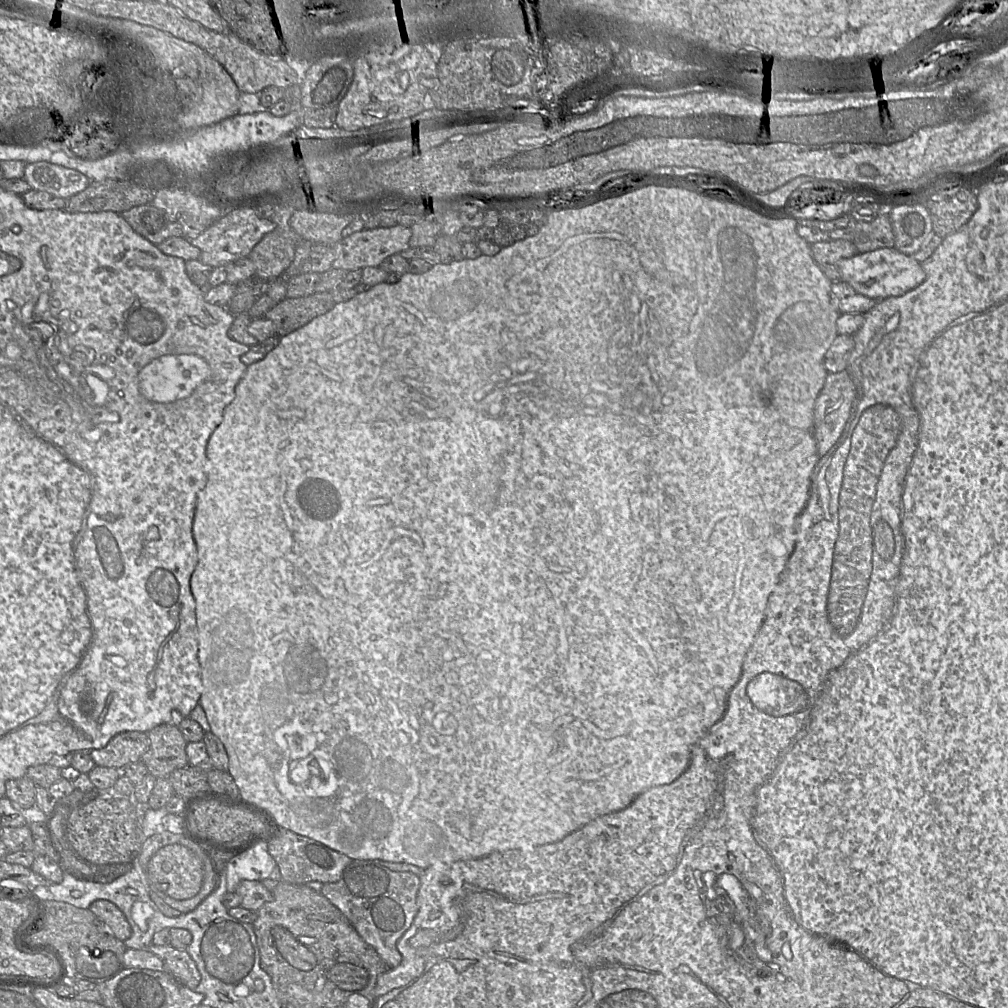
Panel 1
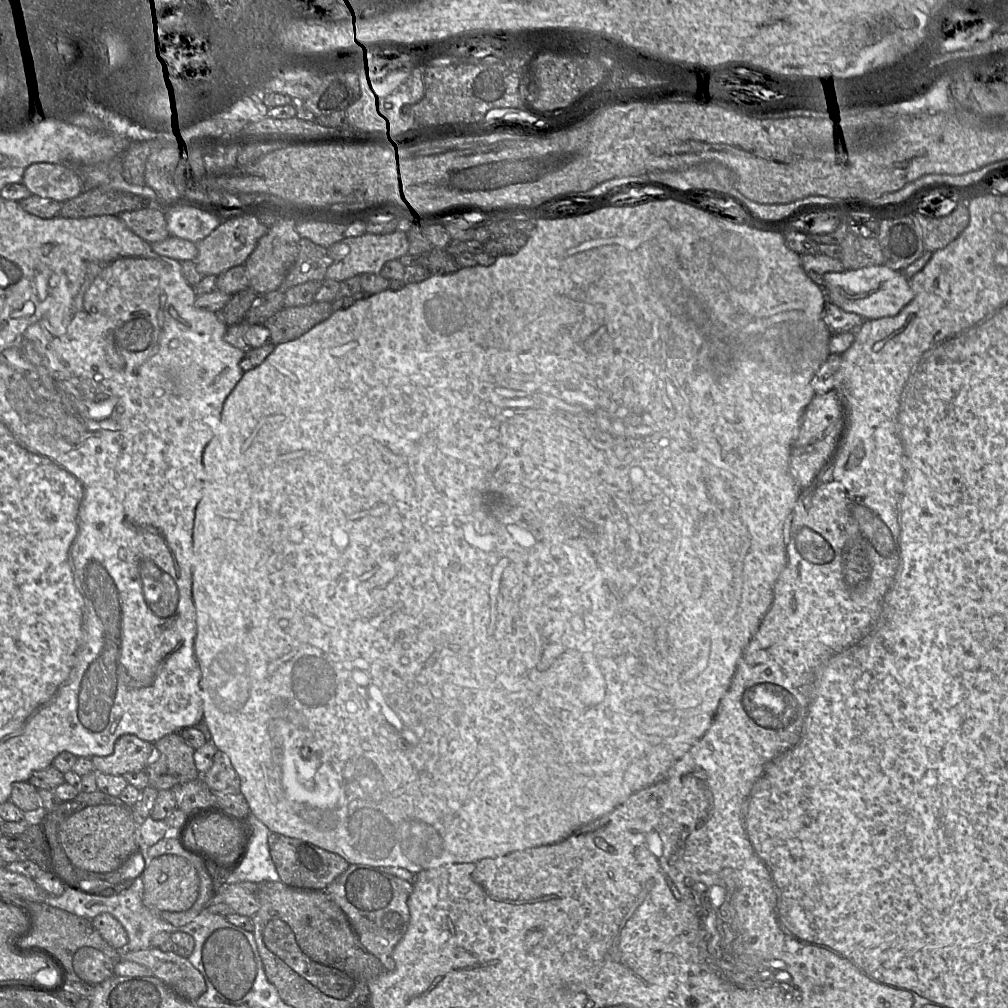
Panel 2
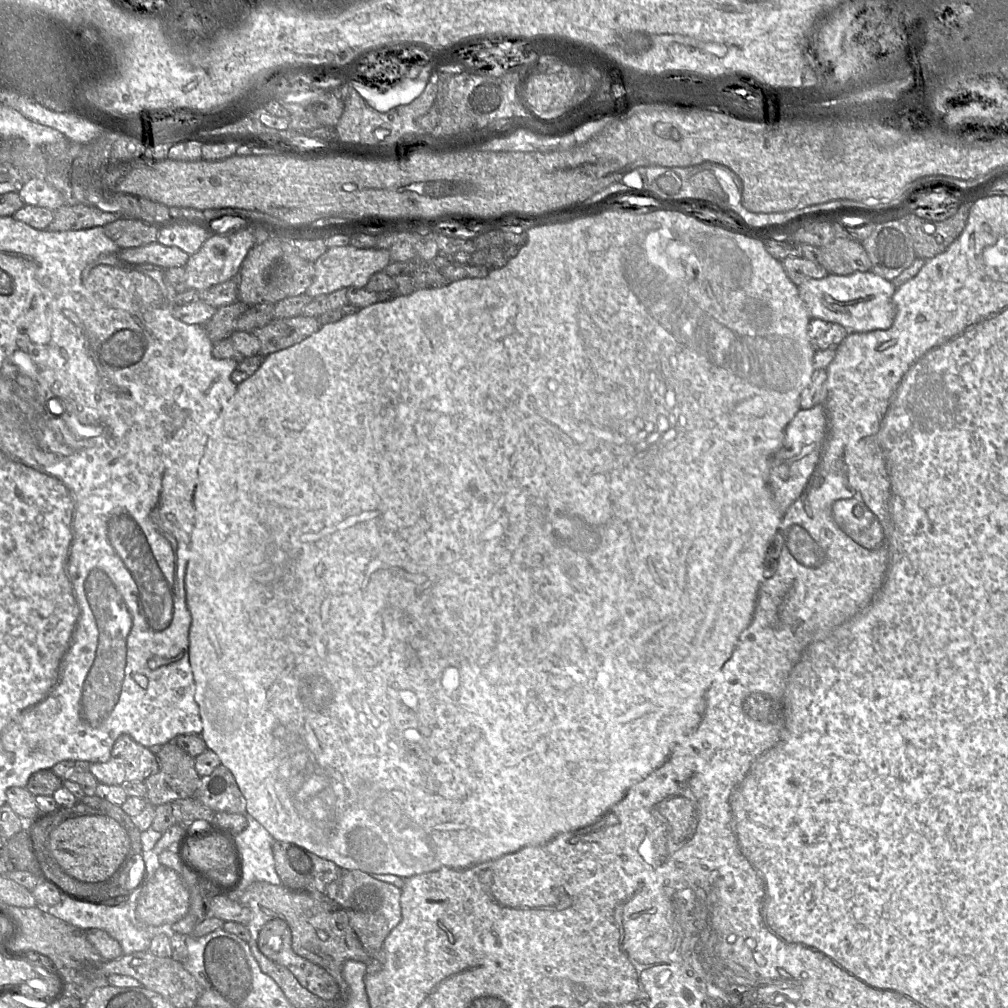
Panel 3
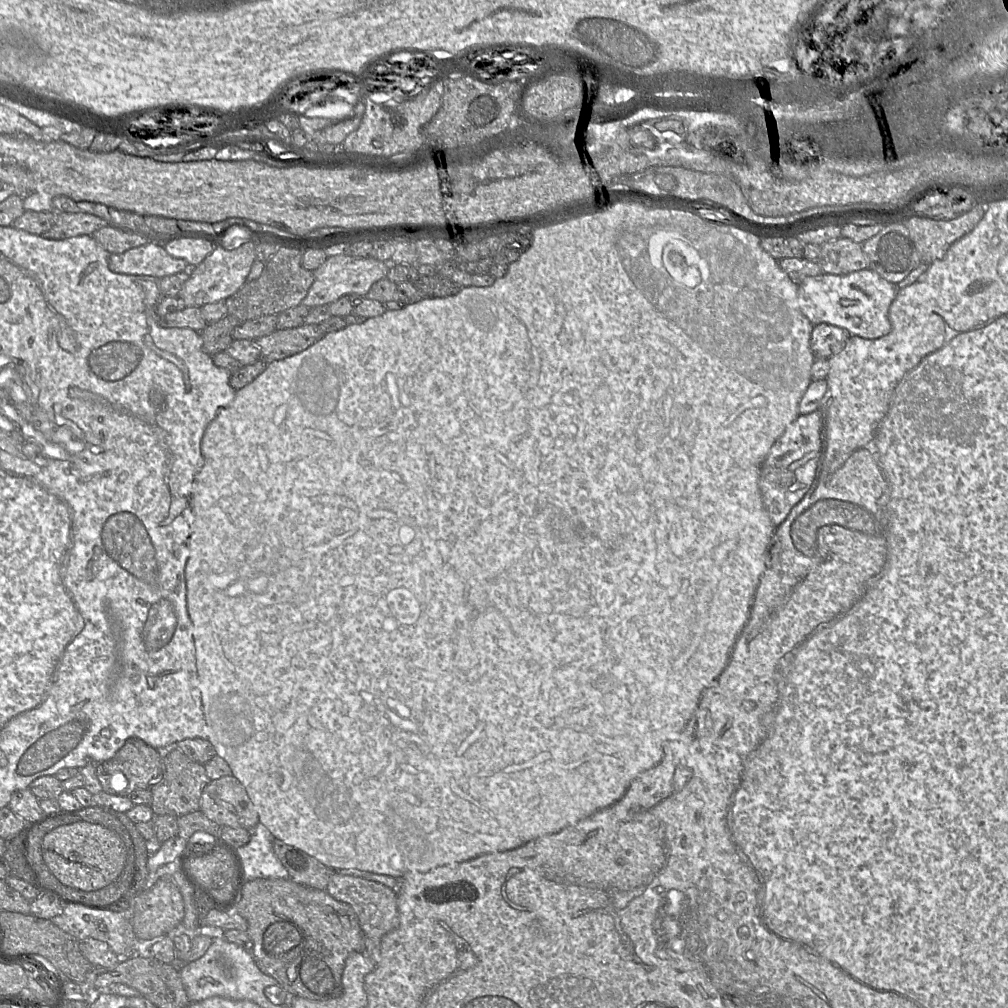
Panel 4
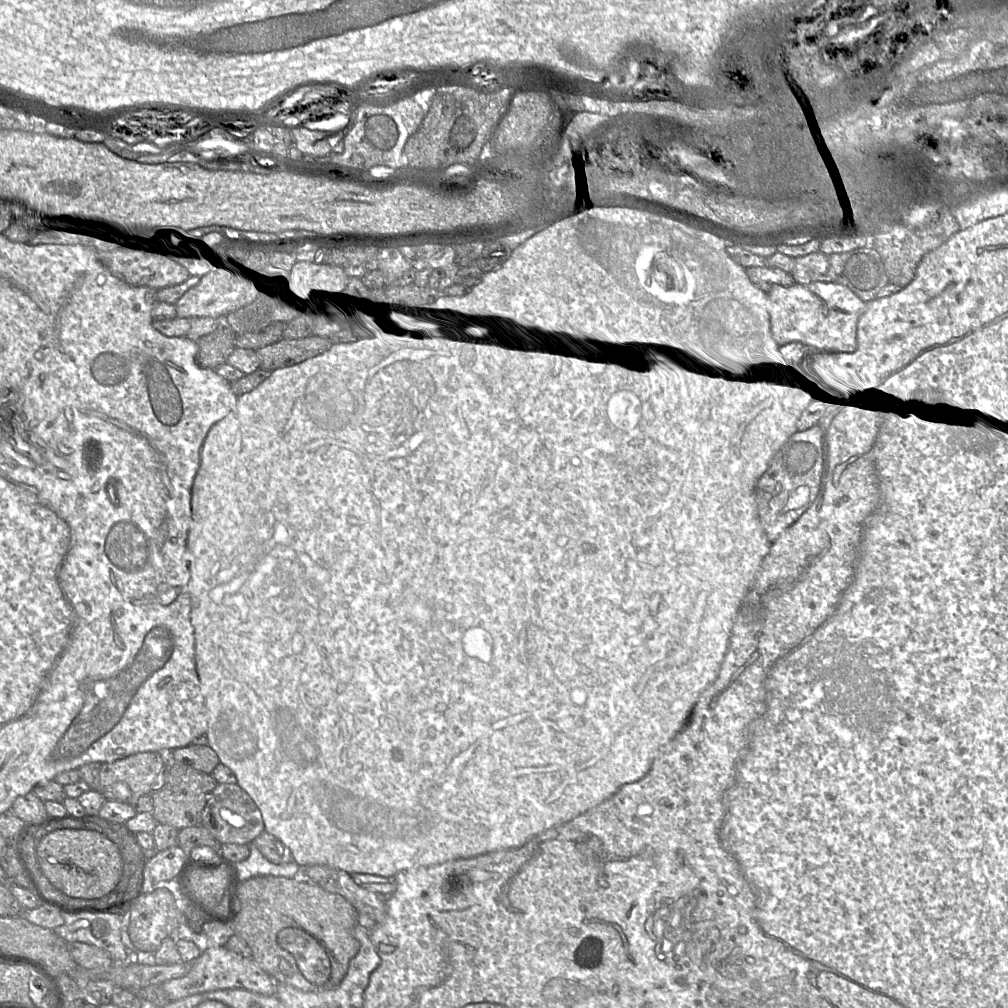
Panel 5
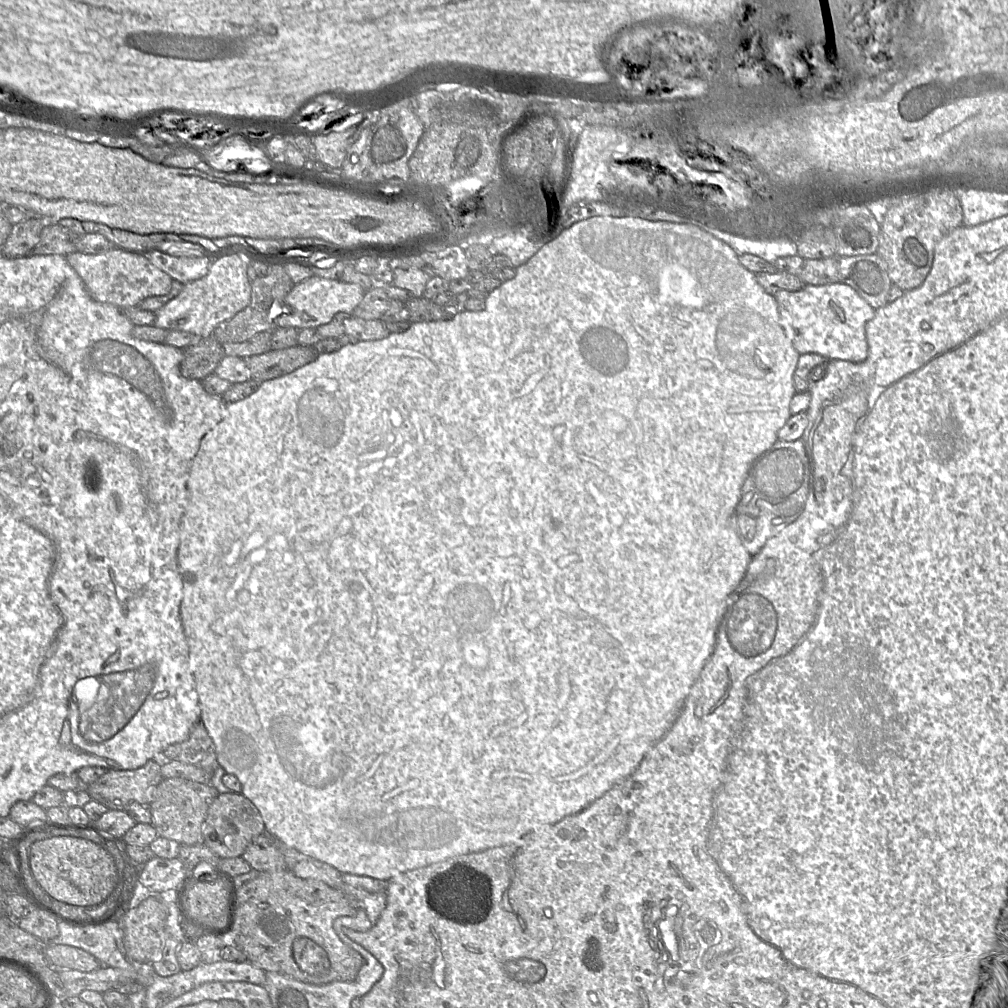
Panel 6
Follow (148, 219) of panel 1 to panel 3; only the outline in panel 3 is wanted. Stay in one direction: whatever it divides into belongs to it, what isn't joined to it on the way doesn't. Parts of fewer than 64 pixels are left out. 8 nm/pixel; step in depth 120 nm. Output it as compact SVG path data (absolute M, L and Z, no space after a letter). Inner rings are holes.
M121 217L104 227L105 234L120 249L138 247L157 242L159 226L138 219Z

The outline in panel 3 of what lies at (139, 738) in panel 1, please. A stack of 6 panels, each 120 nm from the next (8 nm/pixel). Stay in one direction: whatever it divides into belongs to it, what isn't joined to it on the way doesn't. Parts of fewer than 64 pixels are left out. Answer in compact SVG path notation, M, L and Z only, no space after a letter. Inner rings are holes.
M127 734L116 739L107 761L89 764L98 782L108 785L144 781L157 767L156 753Z

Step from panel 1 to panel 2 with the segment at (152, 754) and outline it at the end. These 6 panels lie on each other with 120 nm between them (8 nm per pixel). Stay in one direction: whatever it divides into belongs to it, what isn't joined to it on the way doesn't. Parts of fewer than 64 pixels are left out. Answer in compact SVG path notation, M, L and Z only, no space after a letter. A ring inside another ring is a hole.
M179 732L163 736L154 745L155 755L145 770L157 790L172 789L202 776L195 765L195 749Z

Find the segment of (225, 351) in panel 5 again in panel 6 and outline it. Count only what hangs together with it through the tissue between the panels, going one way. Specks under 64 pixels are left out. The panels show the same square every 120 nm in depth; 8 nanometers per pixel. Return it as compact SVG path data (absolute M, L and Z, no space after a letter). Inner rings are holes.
M214 336L199 338L193 345L183 349L180 373L187 379L202 381L214 371L226 356L222 344Z

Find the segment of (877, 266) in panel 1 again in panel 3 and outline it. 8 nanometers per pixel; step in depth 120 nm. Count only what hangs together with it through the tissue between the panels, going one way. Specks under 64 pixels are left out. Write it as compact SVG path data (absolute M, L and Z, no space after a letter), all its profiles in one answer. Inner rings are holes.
M872 271L854 272L849 275L828 274L822 279L810 279L798 286L801 300L809 315L815 319L837 323L848 330L848 333L870 332L888 329L895 319L895 307L892 297L896 287L892 281L884 279Z

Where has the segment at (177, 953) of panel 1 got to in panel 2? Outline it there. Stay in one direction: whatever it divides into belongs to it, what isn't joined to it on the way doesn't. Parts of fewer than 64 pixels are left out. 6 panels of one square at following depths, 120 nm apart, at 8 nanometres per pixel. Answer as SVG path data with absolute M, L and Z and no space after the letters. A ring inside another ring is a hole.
M154 947L139 951L121 951L121 960L147 967L153 976L188 1001L196 1002L206 992L206 982L200 971L188 958L181 957L174 951L163 952Z

